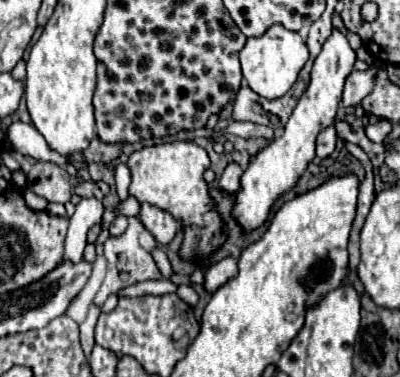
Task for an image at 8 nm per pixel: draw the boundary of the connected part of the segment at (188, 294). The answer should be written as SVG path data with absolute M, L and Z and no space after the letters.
M179 284L175 294L181 296L181 300L185 300L189 306L195 306L195 304L199 302L199 296L197 296L197 292L193 290L193 286L187 286L187 284Z

